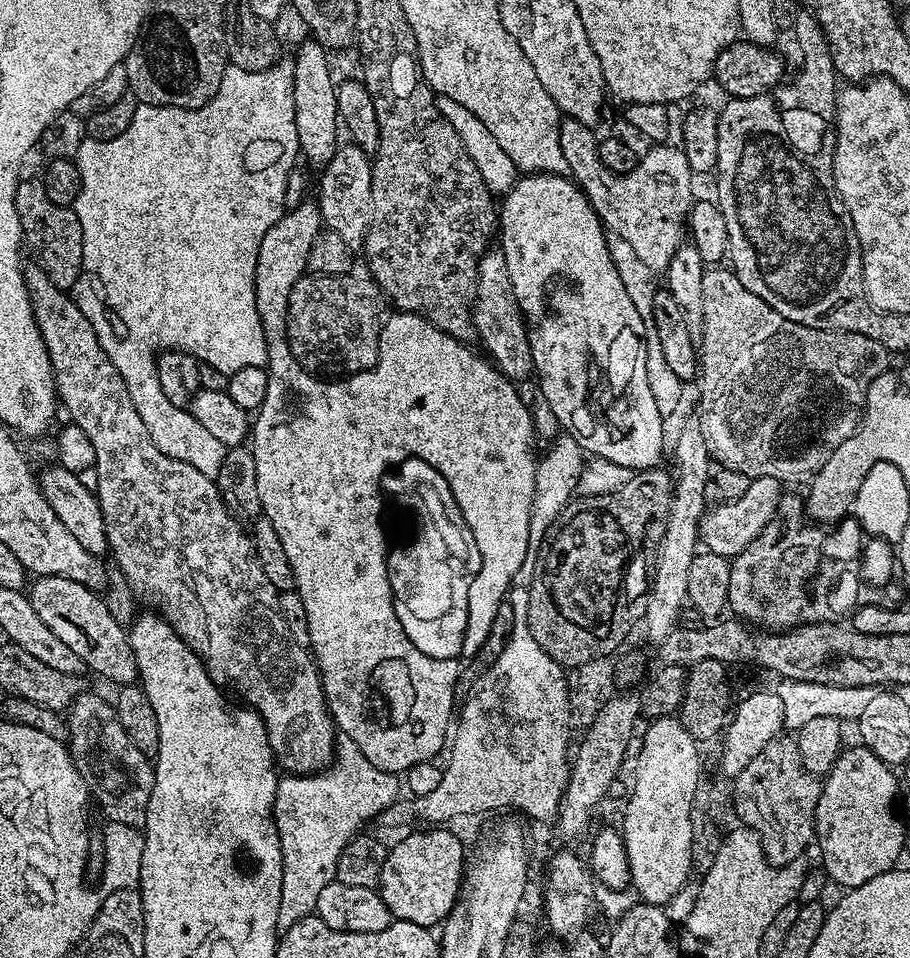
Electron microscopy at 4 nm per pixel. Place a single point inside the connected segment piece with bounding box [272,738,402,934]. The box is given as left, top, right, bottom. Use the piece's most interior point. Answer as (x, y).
(318, 814)

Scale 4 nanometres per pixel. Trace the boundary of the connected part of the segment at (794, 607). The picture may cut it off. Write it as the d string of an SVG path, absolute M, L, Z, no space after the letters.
M781 495L778 510L762 534L742 554L731 557L731 615L764 630L799 628L804 624L804 580L808 580L808 568L796 568L796 564L808 564L820 548L820 526L810 523L805 497Z

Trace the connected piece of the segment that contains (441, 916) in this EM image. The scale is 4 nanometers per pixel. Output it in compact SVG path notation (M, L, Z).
M428 826L424 829L425 832L412 832L409 836L402 837L396 845L393 843L389 847L388 857L382 866L378 891L395 919L414 922L432 930L443 925L450 910L456 905L456 898L460 894L460 885L464 879L466 855L464 856L463 842L454 833L447 832L447 827Z

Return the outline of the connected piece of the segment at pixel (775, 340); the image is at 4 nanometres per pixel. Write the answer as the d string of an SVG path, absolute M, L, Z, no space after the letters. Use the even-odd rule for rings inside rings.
M712 266L707 269L702 278L702 314L704 315L704 325L702 334L698 341L698 385L700 384L700 414L698 421L702 436L705 438L706 450L715 463L726 466L730 470L738 470L738 474L746 474L753 478L765 476L774 478L781 482L792 480L795 476L811 477L822 467L850 438L856 434L856 429L860 427L860 421L864 418L864 403L874 382L883 372L889 371L890 353L874 338L866 338L866 334L854 334L853 332L827 332L818 330L810 326L802 326L798 322L790 322L778 314L758 294L746 290L742 282L736 277L735 272L728 266Z

